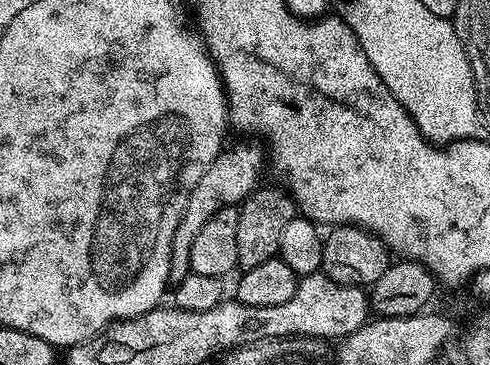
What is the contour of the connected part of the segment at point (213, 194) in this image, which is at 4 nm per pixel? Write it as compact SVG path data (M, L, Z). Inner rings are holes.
M241 142L238 146L226 145L221 154L203 172L199 184L191 188L191 196L187 200L187 208L183 212L183 220L179 220L179 228L175 228L175 240L171 246L171 268L169 269L170 279L178 283L190 273L189 261L191 260L191 243L195 241L195 236L219 208L228 206L240 207L241 203L258 189L261 178L261 165L265 158L261 155L261 150L253 142Z

